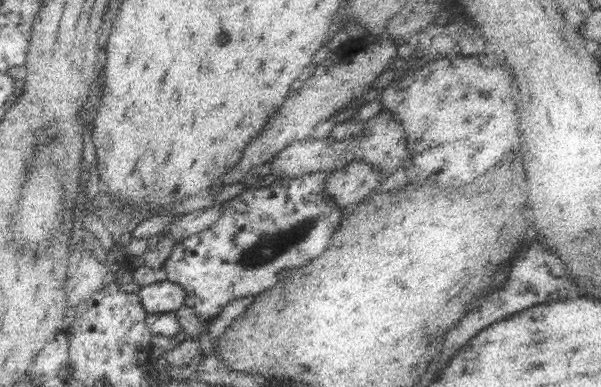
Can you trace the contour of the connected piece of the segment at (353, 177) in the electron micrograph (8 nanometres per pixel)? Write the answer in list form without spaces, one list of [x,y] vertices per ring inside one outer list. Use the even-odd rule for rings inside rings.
[[[354,159],[348,166],[328,173],[328,177],[324,179],[324,192],[340,208],[348,209],[371,196],[370,193],[385,178],[384,172],[360,159]]]

